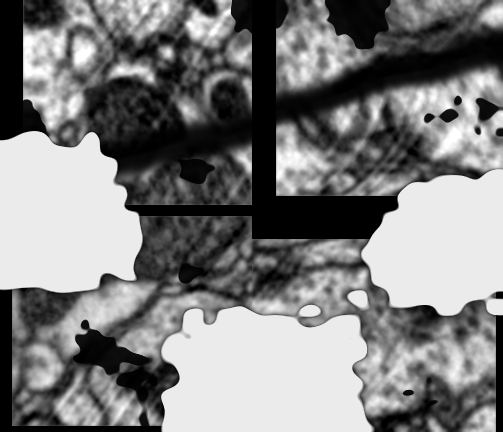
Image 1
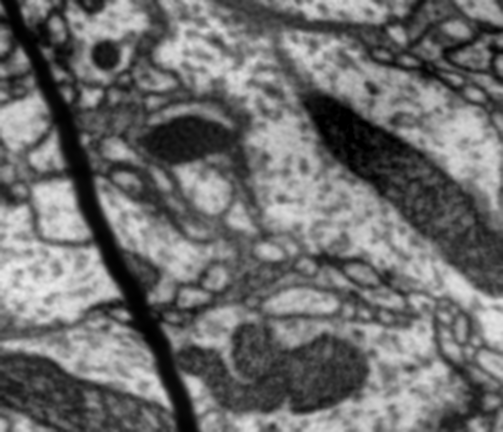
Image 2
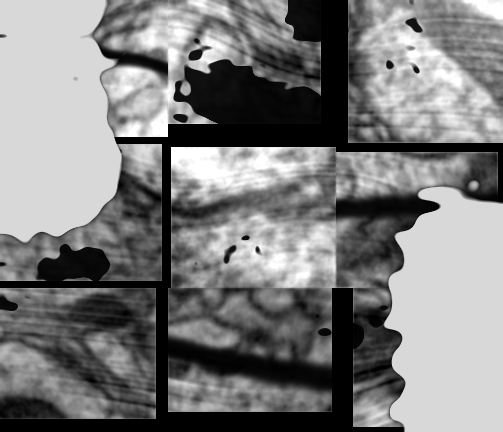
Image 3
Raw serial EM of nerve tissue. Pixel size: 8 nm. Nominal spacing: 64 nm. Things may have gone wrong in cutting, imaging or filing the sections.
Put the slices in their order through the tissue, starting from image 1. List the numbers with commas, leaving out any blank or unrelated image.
1, 3, 2

